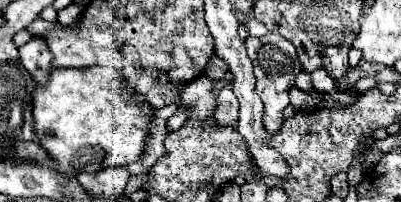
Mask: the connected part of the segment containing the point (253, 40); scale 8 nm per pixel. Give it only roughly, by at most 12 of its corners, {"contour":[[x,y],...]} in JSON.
{"contour":[[280,34],[246,38],[262,124],[278,134],[302,72]]}

